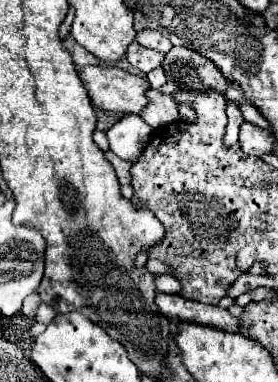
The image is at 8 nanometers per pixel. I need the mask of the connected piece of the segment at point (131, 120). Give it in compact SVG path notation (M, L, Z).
M122 116L108 132L108 142L110 150L126 160L126 162L136 162L144 148L148 146L148 140L152 138L152 128L140 118L140 116Z

